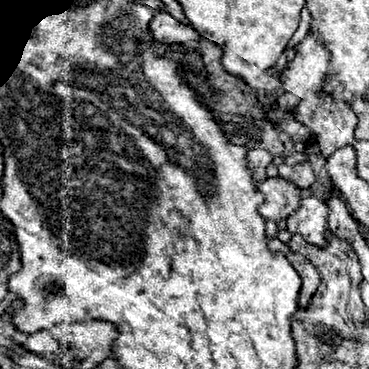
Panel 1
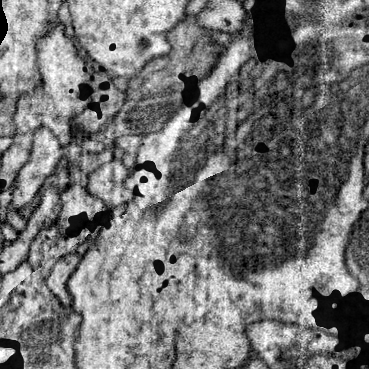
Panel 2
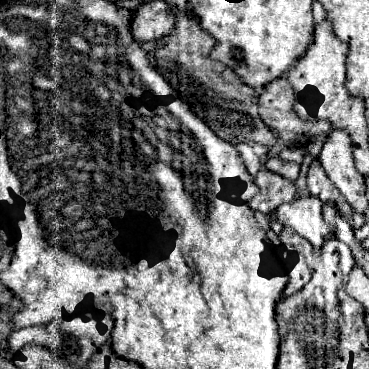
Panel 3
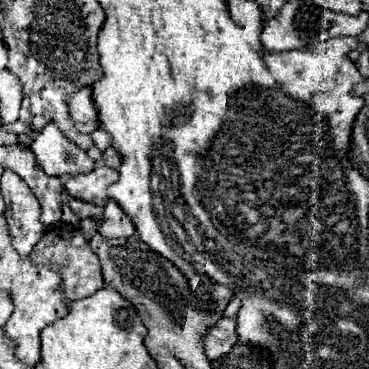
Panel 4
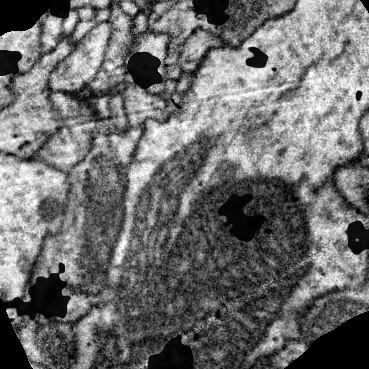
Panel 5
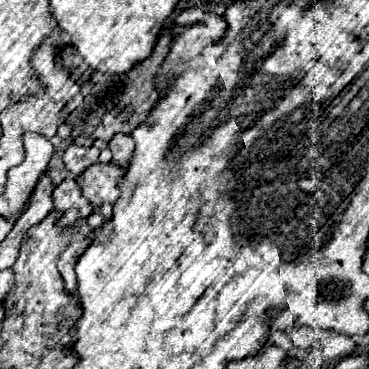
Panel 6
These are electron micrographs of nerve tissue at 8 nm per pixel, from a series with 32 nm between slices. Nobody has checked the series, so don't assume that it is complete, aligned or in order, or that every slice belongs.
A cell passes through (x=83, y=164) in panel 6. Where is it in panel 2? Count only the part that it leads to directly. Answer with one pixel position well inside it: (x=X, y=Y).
(x=89, y=162)

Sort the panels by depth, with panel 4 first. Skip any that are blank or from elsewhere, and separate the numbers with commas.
4, 5, 3, 2, 1, 6

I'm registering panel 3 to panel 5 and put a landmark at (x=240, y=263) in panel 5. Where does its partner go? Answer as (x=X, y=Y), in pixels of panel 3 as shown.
(x=89, y=189)

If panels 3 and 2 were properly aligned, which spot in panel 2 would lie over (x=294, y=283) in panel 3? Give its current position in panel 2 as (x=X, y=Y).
(x=62, y=291)

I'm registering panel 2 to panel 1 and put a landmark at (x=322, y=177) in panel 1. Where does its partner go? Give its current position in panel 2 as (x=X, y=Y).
(x=69, y=163)

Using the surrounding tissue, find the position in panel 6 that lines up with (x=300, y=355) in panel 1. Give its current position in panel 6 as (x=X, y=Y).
(x=77, y=339)

